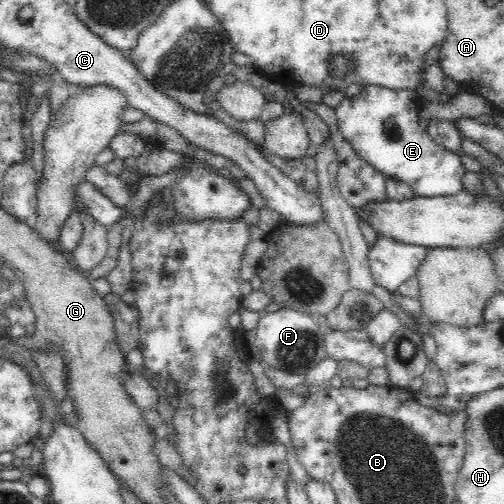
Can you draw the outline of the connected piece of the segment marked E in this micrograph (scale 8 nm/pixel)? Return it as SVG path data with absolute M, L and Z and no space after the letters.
M364 85L360 93L350 98L342 98L338 106L333 107L337 128L342 137L352 145L355 153L370 163L384 176L401 180L412 188L417 196L439 197L458 194L464 190L462 176L467 170L462 164L460 154L454 153L437 144L428 135L426 128L418 125L418 102L415 90L392 90L384 86Z

